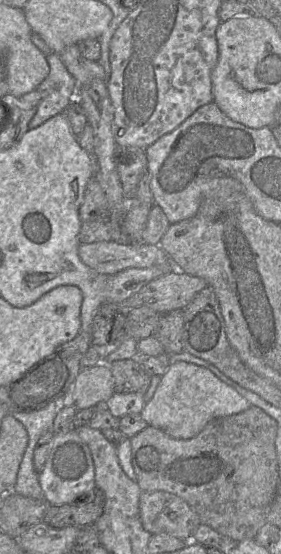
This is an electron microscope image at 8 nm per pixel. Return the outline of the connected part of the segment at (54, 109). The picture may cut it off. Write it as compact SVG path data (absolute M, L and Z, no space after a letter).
M52 52L46 58L49 64L49 74L36 89L39 92L49 91L49 94L37 105L36 113L28 125L29 129L36 128L61 113L74 99L77 92L77 81L67 70L59 53Z

